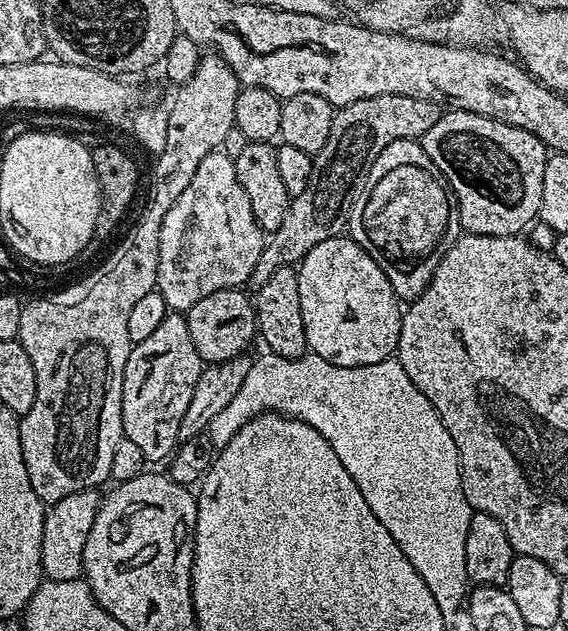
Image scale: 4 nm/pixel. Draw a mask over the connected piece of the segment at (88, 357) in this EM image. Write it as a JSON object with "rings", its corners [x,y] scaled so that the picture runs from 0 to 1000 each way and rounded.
{"rings":[[[375,82],[356,90],[338,127],[331,127],[324,135],[312,138],[310,147],[313,151],[308,152],[306,163],[296,168],[296,216],[290,219],[289,241],[282,241],[269,252],[271,284],[264,288],[264,315],[259,317],[257,328],[252,330],[250,341],[243,345],[243,353],[217,374],[215,385],[174,418],[173,428],[162,429],[153,441],[127,448],[118,460],[106,461],[97,472],[67,472],[62,479],[48,477],[39,487],[35,526],[28,539],[39,547],[42,558],[49,558],[49,571],[56,571],[56,583],[63,583],[63,634],[58,637],[56,647],[49,647],[49,653],[37,658],[32,683],[35,685],[35,710],[42,723],[42,742],[49,742],[49,761],[56,767],[56,780],[63,780],[63,786],[70,786],[76,799],[113,792],[113,786],[127,786],[127,780],[148,780],[178,772],[178,764],[185,765],[194,756],[197,716],[204,710],[204,704],[211,704],[211,697],[218,693],[215,686],[215,610],[218,609],[218,583],[225,577],[232,547],[225,539],[225,499],[234,485],[254,469],[261,469],[261,463],[273,460],[278,452],[282,361],[289,355],[289,342],[296,342],[296,330],[303,330],[303,323],[310,323],[310,317],[317,317],[317,304],[324,304],[324,298],[331,298],[331,292],[338,292],[338,279],[345,279],[345,266],[352,266],[352,254],[359,254],[359,247],[366,247],[375,238],[386,236],[391,223],[401,216],[401,209],[414,204],[412,185],[415,184],[415,158],[421,141],[419,122],[412,119],[408,108],[401,108],[394,94]]]}

